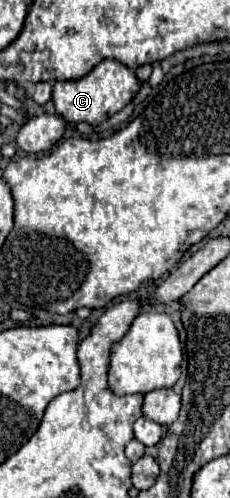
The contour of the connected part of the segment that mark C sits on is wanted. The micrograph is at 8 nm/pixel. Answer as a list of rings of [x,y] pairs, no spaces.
[[[102,60],[82,80],[56,82],[52,90],[52,102],[56,106],[56,114],[62,116],[66,122],[100,124],[106,118],[118,114],[136,96],[138,90],[140,82],[130,68],[126,68],[118,60]]]

